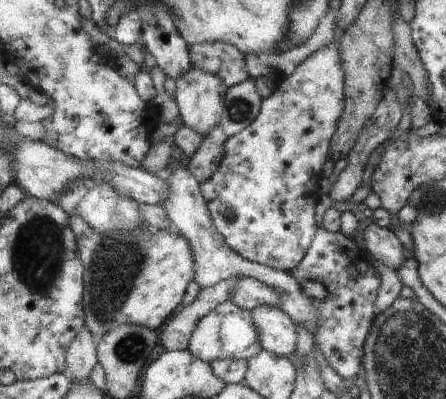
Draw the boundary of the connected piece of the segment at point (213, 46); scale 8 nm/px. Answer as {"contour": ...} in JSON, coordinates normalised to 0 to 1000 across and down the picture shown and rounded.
{"contour":[[[466,105],[426,118],[430,168],[491,188],[511,221],[563,198],[549,135],[507,105]]]}

